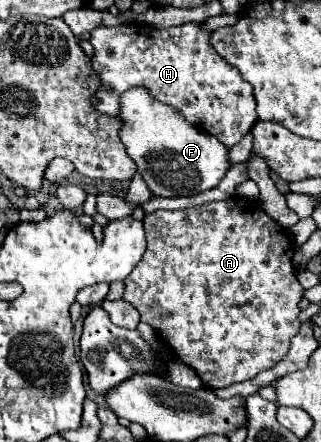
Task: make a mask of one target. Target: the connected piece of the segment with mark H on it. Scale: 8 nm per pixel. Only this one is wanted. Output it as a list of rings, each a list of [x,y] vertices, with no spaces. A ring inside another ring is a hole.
[[[120,24],[114,28],[102,26],[92,30],[90,42],[96,50],[92,58],[92,66],[102,78],[102,90],[98,92],[98,96],[94,96],[94,106],[98,108],[98,112],[118,116],[118,96],[126,88],[144,86],[150,90],[152,96],[156,96],[156,100],[162,100],[164,104],[174,106],[192,126],[204,132],[210,132],[212,136],[222,140],[222,144],[226,144],[228,148],[234,146],[238,140],[242,140],[244,134],[250,132],[250,128],[258,120],[256,100],[252,96],[252,86],[246,80],[242,80],[242,76],[238,76],[238,72],[234,72],[230,64],[226,64],[210,48],[208,38],[210,38],[210,32],[204,32],[200,24],[184,24],[170,30],[156,30],[156,28],[136,26],[136,24]]]

